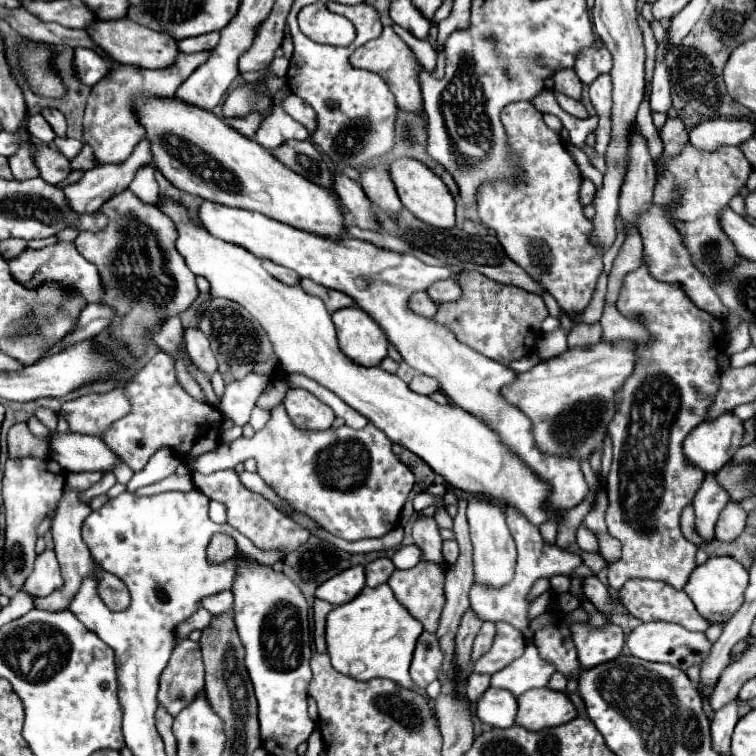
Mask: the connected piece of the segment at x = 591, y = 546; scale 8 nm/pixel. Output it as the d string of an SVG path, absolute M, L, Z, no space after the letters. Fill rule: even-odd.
M582 529L582 533L578 533L576 537L578 537L580 549L584 549L584 551L598 551L598 541L596 541L596 537L594 537L592 533L588 533L586 529Z

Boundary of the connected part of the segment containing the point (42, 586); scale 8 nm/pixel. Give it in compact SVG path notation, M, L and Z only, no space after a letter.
M44 549L36 557L36 567L34 567L32 575L28 577L28 581L24 583L24 591L32 593L36 597L46 597L60 585L62 585L62 577L60 577L60 567L58 567L56 555L52 549Z

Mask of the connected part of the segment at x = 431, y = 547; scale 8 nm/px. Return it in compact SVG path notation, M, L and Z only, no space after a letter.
M432 517L414 521L412 539L414 539L416 547L422 551L422 561L440 563L440 567L446 569L446 561L442 557L442 537L440 537L438 525Z

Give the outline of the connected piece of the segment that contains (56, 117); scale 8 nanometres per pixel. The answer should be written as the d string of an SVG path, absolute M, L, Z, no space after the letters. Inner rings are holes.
M46 109L46 111L42 111L42 115L50 123L50 127L54 129L54 133L58 137L66 137L66 119L64 119L64 115L60 111L48 111Z

